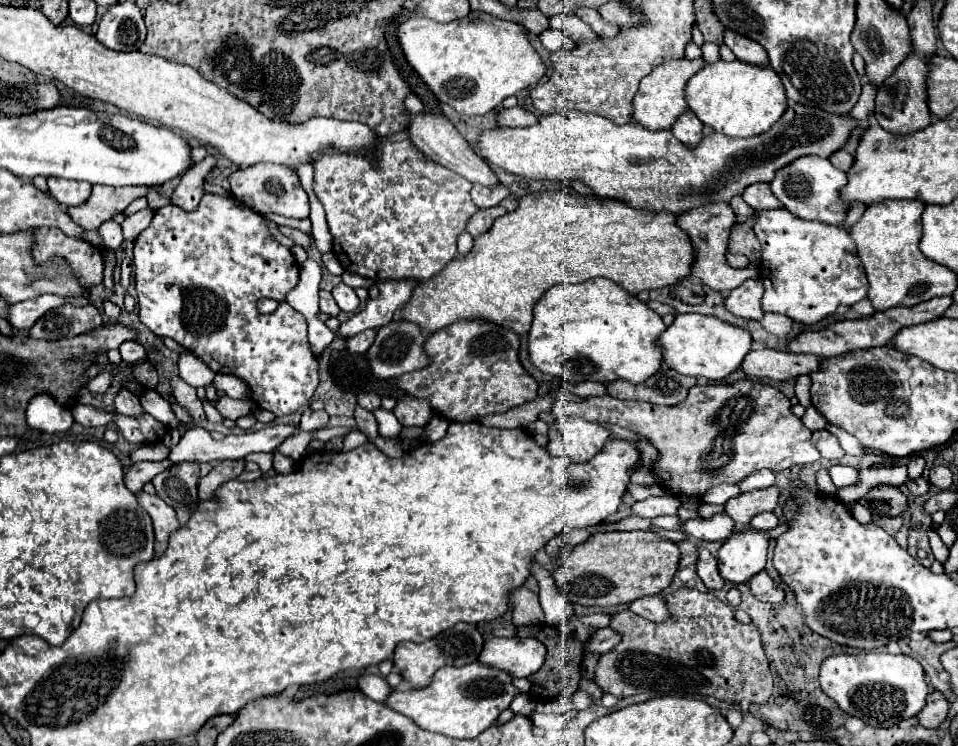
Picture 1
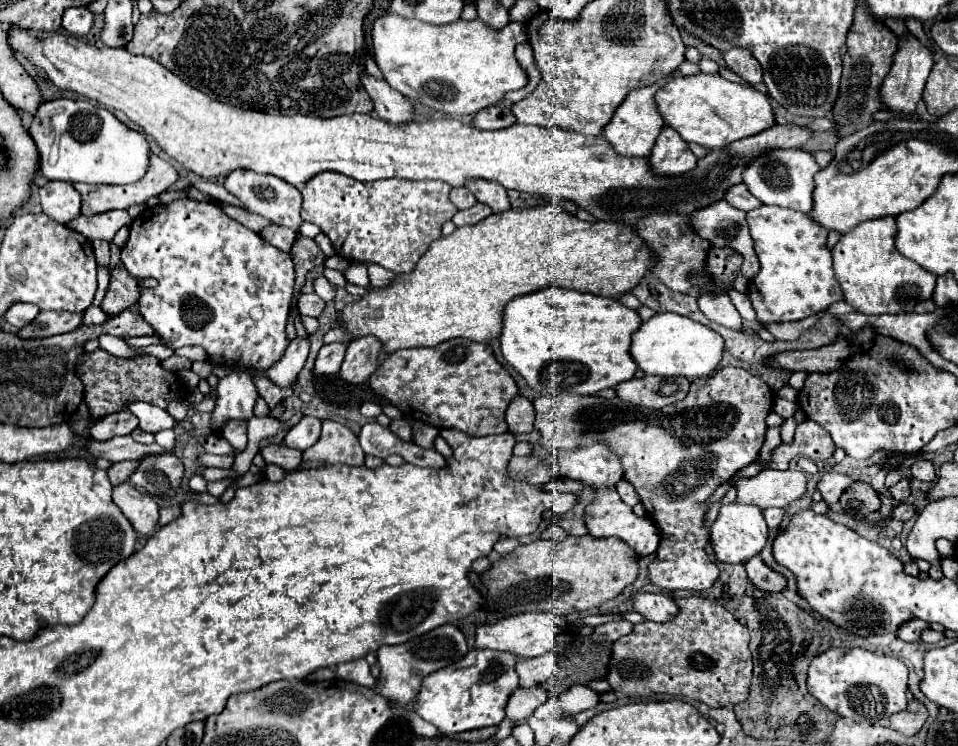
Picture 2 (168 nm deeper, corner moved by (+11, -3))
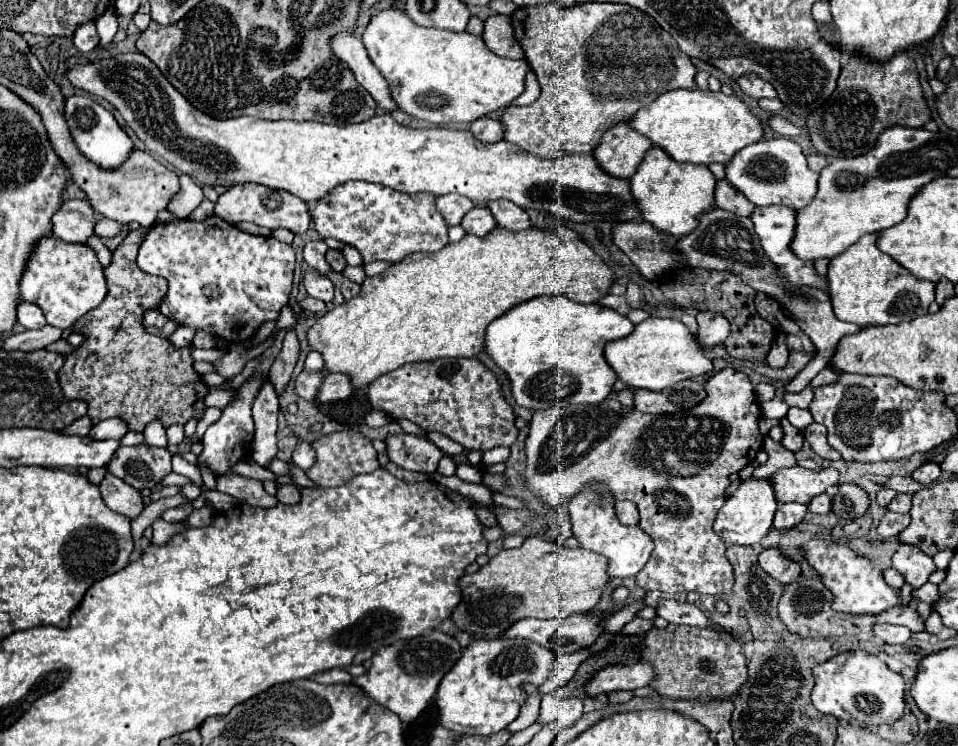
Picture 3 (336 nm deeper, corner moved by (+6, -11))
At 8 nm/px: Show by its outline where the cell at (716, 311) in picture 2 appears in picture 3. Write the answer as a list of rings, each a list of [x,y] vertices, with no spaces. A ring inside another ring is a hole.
[[[709,311],[697,313],[697,325],[699,325],[699,331],[695,337],[703,351],[719,345],[729,335],[729,321],[717,313],[709,313]]]

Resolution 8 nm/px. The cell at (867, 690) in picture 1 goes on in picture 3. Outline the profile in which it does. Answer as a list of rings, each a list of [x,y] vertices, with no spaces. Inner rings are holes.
[[[849,651],[831,657],[813,669],[815,687],[811,691],[813,705],[827,715],[875,729],[883,723],[895,723],[905,709],[905,683],[899,673],[893,673],[877,655],[867,651]]]

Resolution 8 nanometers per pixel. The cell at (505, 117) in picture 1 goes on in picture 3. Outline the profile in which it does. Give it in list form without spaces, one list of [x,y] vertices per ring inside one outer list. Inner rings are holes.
[[[481,117],[477,121],[471,123],[471,133],[475,139],[479,139],[481,143],[497,143],[503,139],[503,125],[497,123],[499,119],[489,119],[489,117]]]

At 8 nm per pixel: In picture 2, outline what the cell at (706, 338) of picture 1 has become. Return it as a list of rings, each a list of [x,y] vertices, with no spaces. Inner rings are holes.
[[[658,313],[652,319],[644,321],[642,327],[632,335],[630,353],[636,365],[648,375],[682,375],[686,379],[698,379],[708,377],[718,369],[724,353],[724,339],[710,327],[688,317],[676,313]]]

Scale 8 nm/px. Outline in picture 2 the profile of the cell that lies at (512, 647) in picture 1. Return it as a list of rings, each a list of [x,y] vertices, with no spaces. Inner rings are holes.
[[[522,613],[508,619],[502,619],[494,625],[482,625],[476,629],[476,643],[474,649],[492,649],[492,651],[506,651],[520,659],[532,659],[542,653],[548,653],[554,647],[558,631],[566,625],[566,617],[552,615],[552,613]]]

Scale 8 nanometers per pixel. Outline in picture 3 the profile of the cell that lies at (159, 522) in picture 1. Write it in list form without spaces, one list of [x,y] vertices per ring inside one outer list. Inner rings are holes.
[[[109,471],[103,477],[103,481],[99,483],[99,491],[109,509],[123,513],[129,519],[137,517],[145,507],[141,501],[141,493],[135,487],[129,487],[125,481],[111,475]]]

